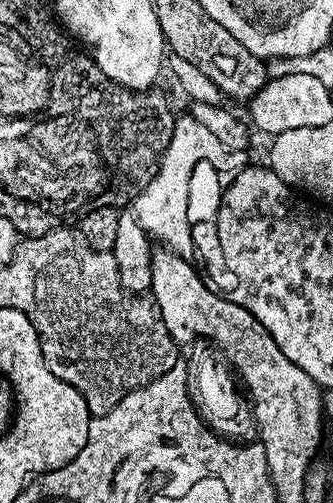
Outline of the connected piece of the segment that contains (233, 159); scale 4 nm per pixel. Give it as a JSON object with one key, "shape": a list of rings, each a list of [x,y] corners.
{"shape":[[[190,113],[178,114],[175,118],[173,135],[169,146],[159,161],[158,171],[148,185],[142,186],[133,202],[133,212],[147,236],[162,243],[166,248],[178,253],[180,257],[190,258],[195,249],[195,241],[191,238],[193,226],[187,219],[187,202],[189,177],[200,161],[208,161],[224,174],[232,174],[247,164],[247,151],[229,150],[215,138]]]}

